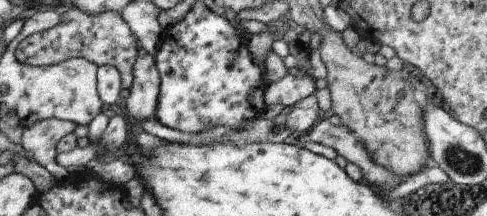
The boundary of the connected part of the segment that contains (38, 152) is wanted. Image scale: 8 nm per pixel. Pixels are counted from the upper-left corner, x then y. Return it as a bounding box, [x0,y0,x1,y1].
[22,119,77,181]

